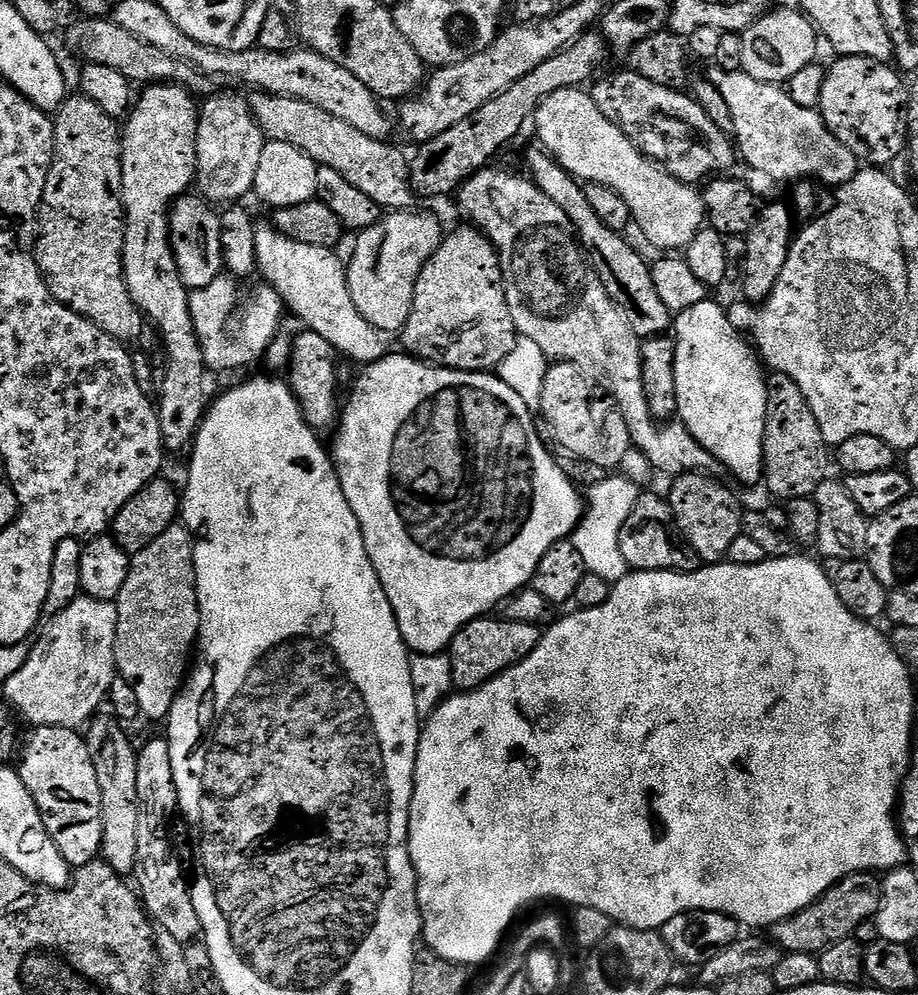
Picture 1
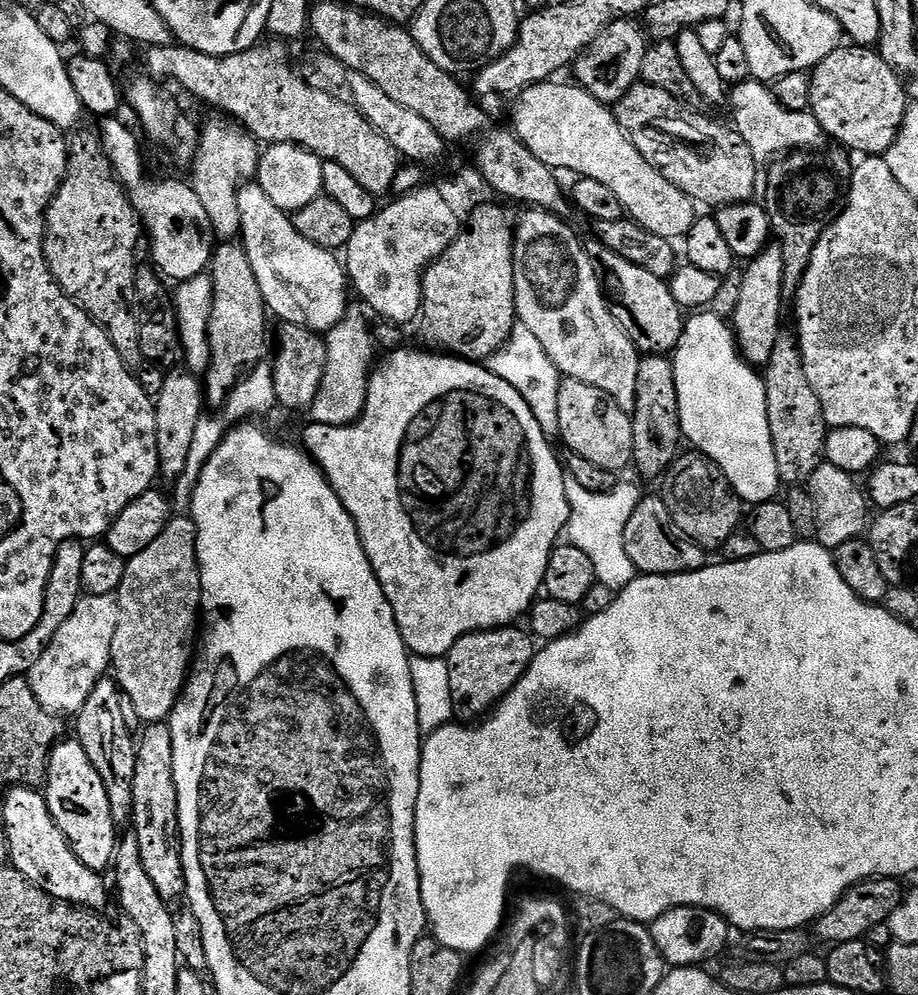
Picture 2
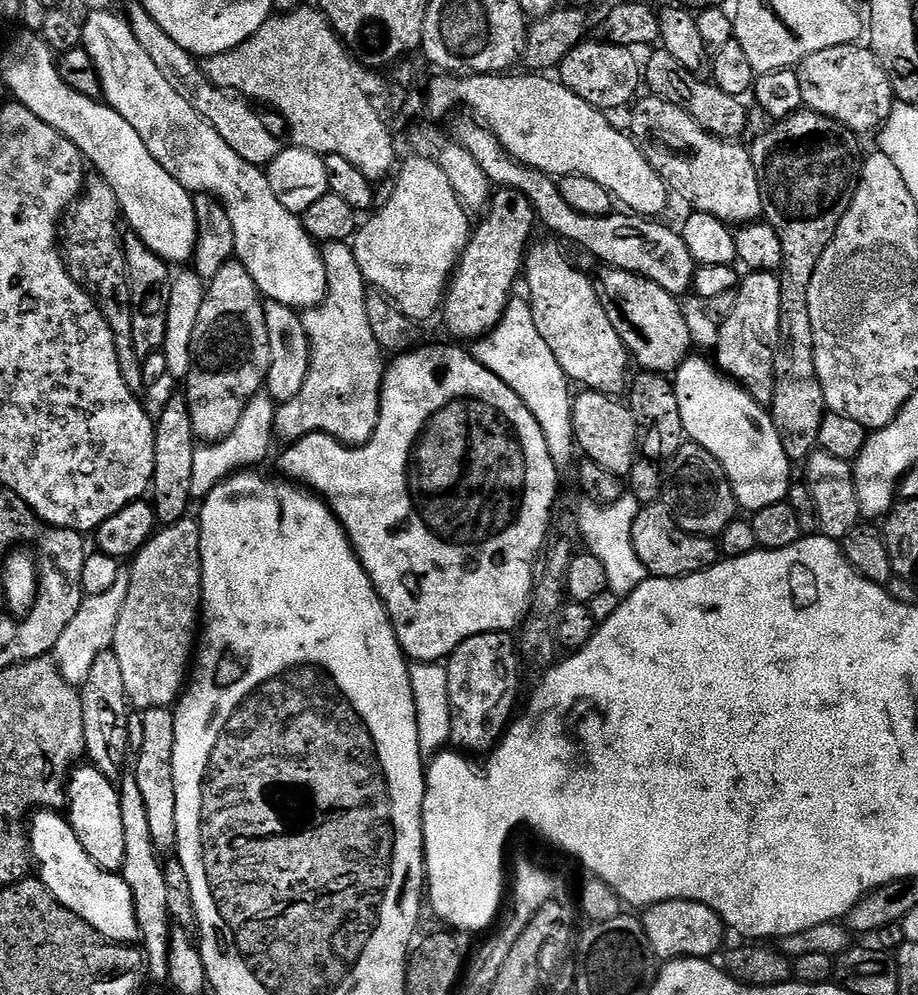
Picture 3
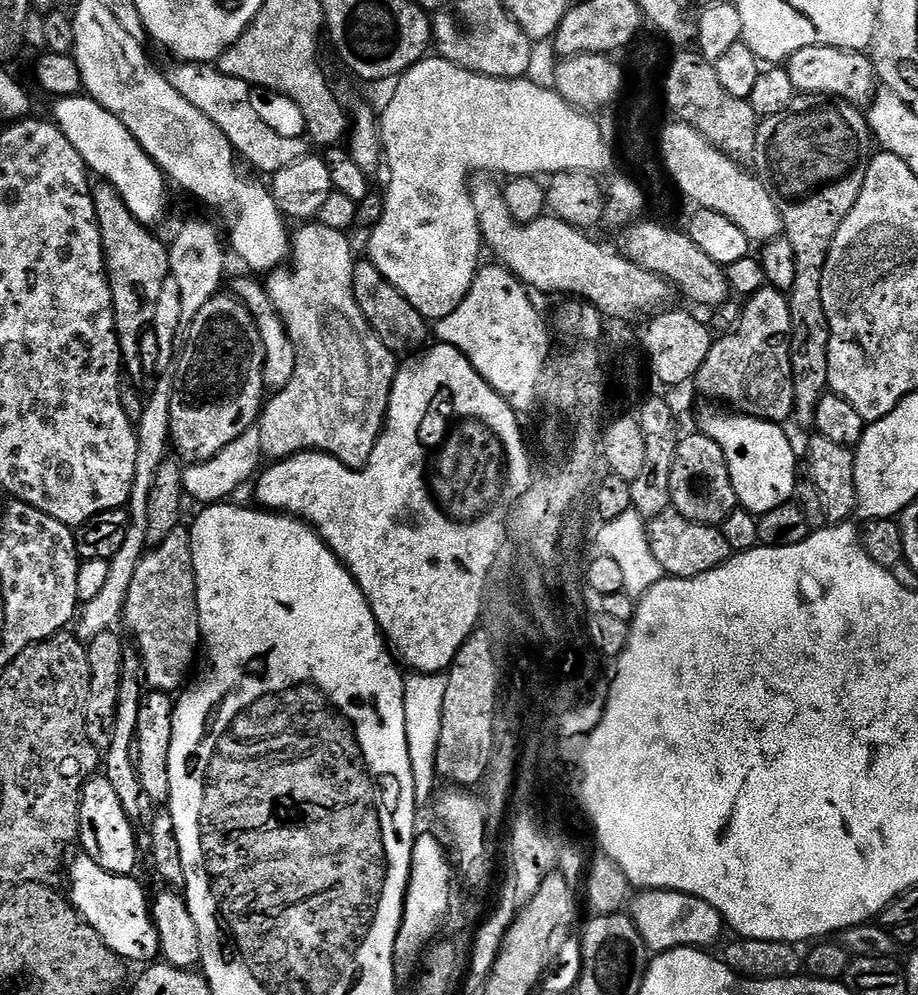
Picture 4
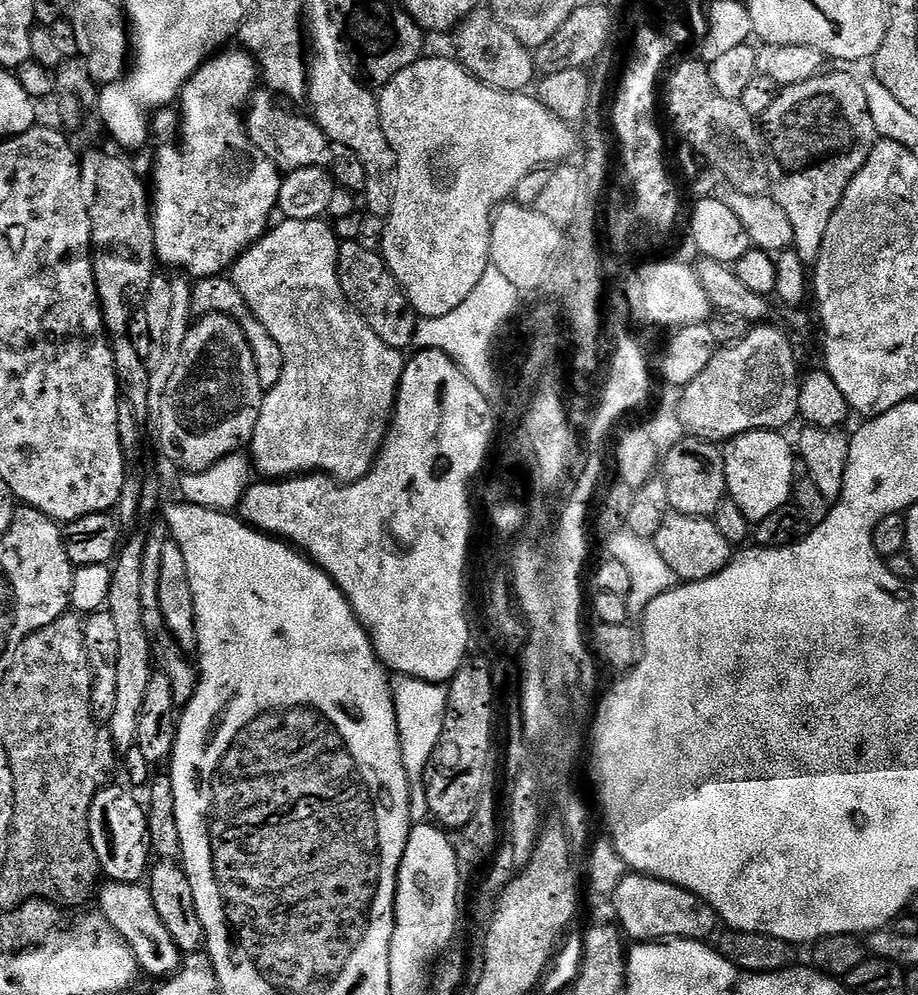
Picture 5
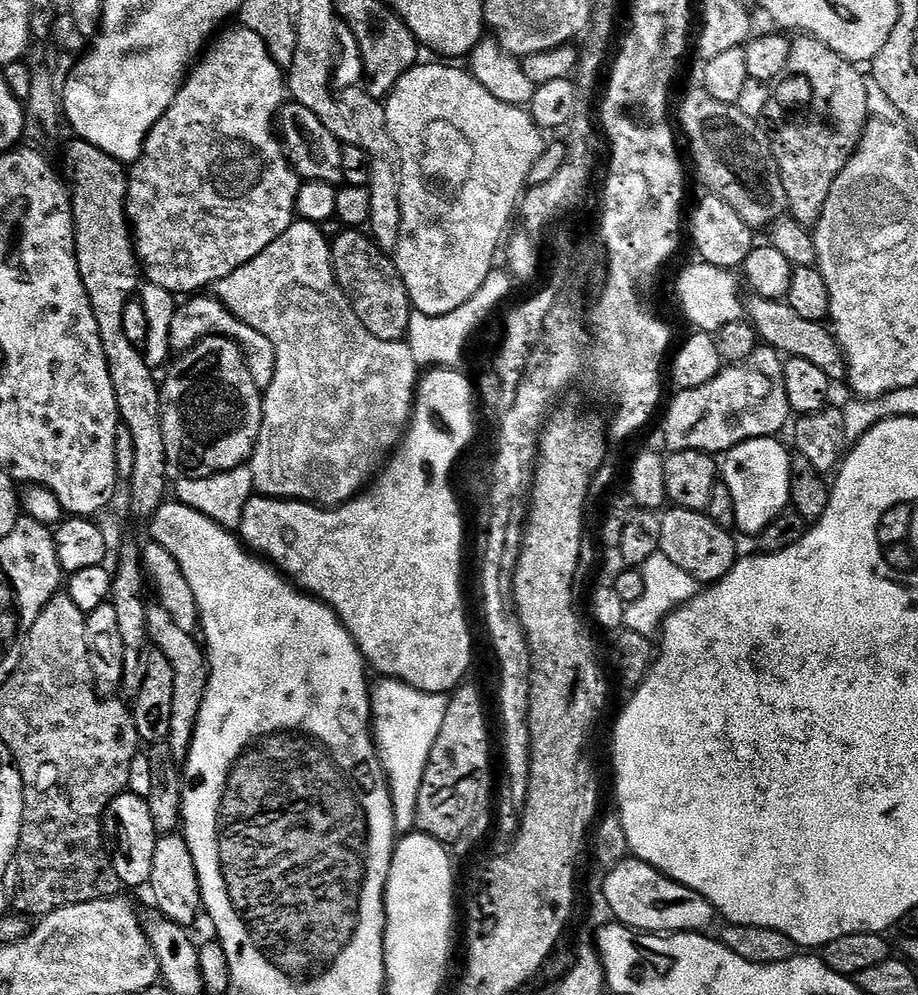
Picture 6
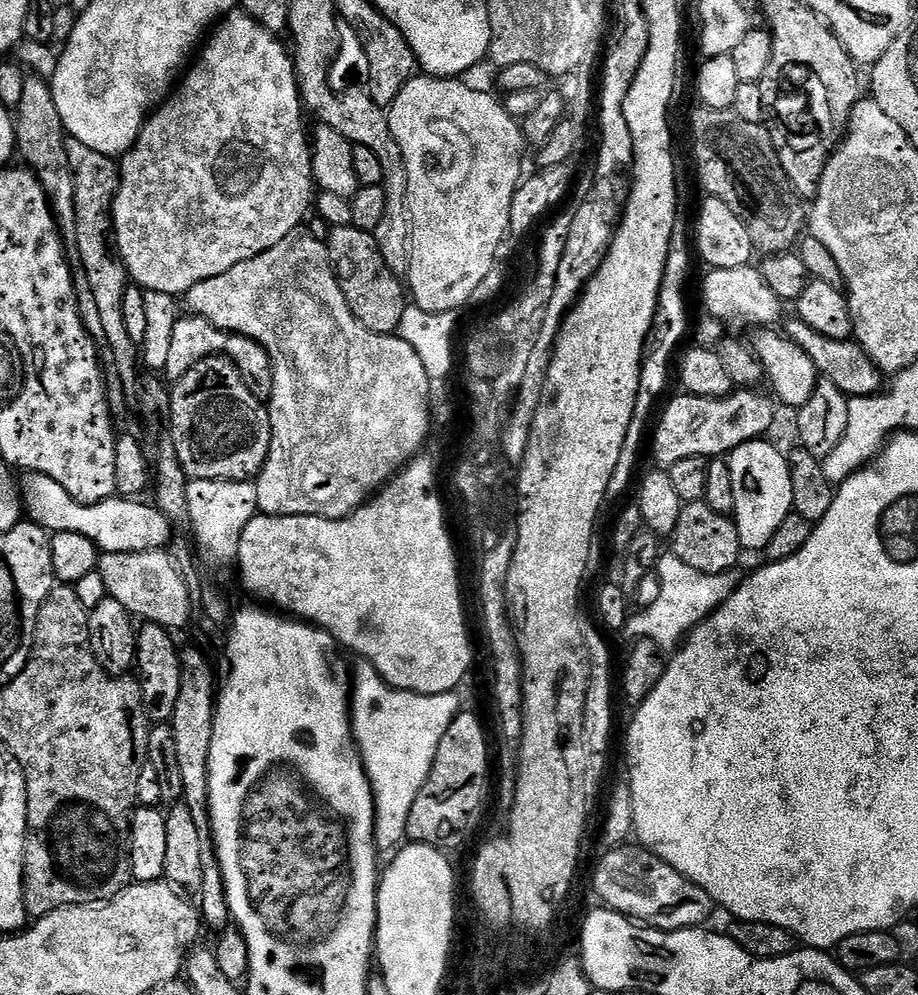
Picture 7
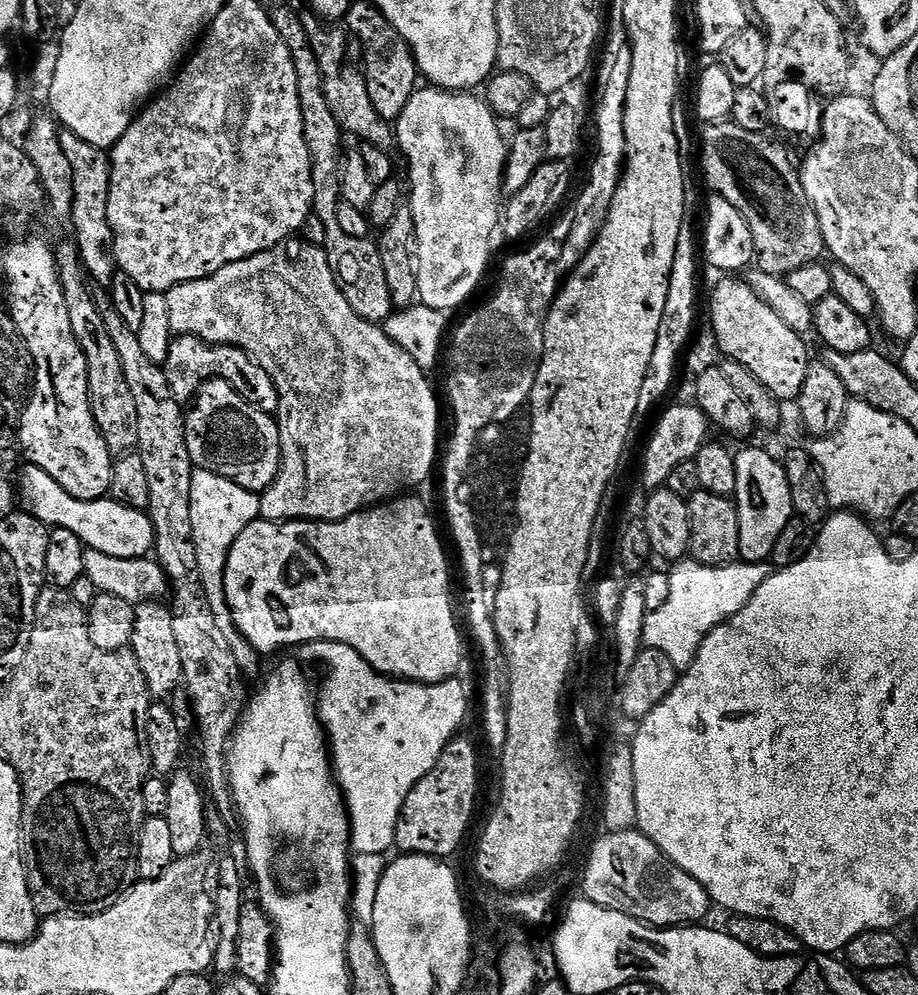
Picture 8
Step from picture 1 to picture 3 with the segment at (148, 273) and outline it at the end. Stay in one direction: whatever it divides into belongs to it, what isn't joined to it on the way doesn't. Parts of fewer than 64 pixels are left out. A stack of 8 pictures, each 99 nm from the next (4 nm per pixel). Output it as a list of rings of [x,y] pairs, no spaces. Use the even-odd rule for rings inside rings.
[[[176,394],[173,400],[166,401],[160,417],[157,415],[154,423],[154,478],[150,489],[150,503],[157,521],[167,526],[185,519],[189,515],[188,507],[193,507],[190,485],[198,441],[190,422],[188,402],[183,395]]]

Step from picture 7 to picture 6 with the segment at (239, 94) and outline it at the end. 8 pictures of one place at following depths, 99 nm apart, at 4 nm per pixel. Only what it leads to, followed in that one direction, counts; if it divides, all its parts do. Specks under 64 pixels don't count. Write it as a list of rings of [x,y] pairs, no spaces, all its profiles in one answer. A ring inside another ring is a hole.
[[[243,26],[235,27],[225,27],[207,45],[198,63],[185,76],[184,85],[178,90],[174,102],[170,102],[166,114],[162,114],[162,118],[158,118],[158,122],[150,130],[143,154],[131,165],[128,172],[128,223],[132,225],[132,239],[136,242],[136,257],[140,260],[147,283],[162,286],[162,290],[170,290],[174,294],[196,294],[207,289],[204,288],[207,284],[208,287],[214,286],[222,278],[234,274],[238,266],[246,266],[250,258],[258,258],[258,254],[262,254],[262,250],[266,250],[266,246],[277,240],[297,219],[296,199],[302,181],[288,161],[288,153],[274,127],[289,95],[286,72],[276,65],[270,50],[266,50],[266,44],[262,42],[262,38],[258,38],[258,34],[254,34],[254,30]]]

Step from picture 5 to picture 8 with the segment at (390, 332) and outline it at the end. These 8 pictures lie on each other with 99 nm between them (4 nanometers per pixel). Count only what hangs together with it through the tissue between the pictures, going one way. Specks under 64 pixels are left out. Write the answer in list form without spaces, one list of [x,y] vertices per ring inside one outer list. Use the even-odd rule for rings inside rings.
[[[272,6],[269,9],[269,16],[294,61],[299,105],[302,111],[302,130],[306,148],[311,156],[311,181],[314,185],[312,210],[325,227],[326,242],[323,249],[327,254],[327,261],[330,262],[336,280],[340,283],[343,296],[353,307],[354,312],[363,320],[382,324],[392,315],[394,305],[389,296],[380,247],[373,239],[367,237],[350,238],[348,234],[343,233],[342,226],[338,223],[338,206],[343,203],[344,149],[342,150],[341,144],[344,132],[324,92],[320,63],[313,47],[310,46],[309,36],[305,32],[303,17],[300,14],[288,6]]]

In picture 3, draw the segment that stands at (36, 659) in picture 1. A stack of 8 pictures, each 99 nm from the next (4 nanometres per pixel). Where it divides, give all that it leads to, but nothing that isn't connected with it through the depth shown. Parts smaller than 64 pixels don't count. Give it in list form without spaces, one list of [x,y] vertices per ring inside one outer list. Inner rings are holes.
[[[122,566],[110,590],[106,590],[103,594],[85,597],[73,621],[66,626],[62,632],[62,637],[59,638],[53,648],[53,659],[69,684],[83,685],[88,680],[90,666],[94,664],[94,659],[98,658],[100,653],[111,649],[114,630],[117,629],[118,618],[121,617],[126,595],[129,594],[130,572],[129,567]]]

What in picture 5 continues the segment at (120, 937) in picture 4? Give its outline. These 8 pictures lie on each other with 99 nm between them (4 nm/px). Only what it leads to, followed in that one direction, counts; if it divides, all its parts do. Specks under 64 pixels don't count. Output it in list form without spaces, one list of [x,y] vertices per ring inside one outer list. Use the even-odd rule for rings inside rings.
[[[108,882],[99,889],[99,915],[105,916],[114,926],[114,930],[130,946],[136,956],[139,971],[148,976],[167,978],[180,969],[182,953],[179,946],[170,938],[170,930],[162,926],[162,918],[158,918],[158,910],[154,910],[154,898],[143,883],[117,884]]]

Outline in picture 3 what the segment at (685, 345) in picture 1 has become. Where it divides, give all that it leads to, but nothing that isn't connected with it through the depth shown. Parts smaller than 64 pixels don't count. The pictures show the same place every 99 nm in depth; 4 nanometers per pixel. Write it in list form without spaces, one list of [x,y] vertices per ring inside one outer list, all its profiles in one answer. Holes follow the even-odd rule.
[[[689,355],[681,362],[674,373],[674,383],[678,394],[678,410],[682,414],[682,426],[685,437],[693,444],[701,444],[726,470],[726,478],[734,490],[734,498],[745,513],[751,514],[766,506],[774,506],[787,501],[788,490],[794,483],[792,477],[793,461],[788,459],[782,446],[782,438],[778,438],[778,430],[774,426],[769,409],[759,404],[745,388],[741,388],[731,376],[725,376],[711,359],[704,356]]]

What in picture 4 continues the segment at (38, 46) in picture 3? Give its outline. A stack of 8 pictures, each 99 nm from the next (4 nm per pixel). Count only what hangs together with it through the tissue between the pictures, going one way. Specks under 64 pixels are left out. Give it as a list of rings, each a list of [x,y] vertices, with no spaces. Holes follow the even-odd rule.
[[[87,96],[59,97],[53,104],[53,123],[58,127],[72,146],[82,155],[89,171],[98,174],[105,183],[112,184],[119,196],[126,202],[127,209],[140,222],[148,227],[155,227],[168,212],[167,177],[157,164],[142,150],[137,140],[102,106]]]

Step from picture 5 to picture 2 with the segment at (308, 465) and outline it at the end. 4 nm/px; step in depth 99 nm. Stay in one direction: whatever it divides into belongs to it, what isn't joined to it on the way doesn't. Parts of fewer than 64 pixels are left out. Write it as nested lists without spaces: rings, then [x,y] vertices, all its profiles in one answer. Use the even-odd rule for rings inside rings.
[[[352,310],[327,331],[324,345],[326,346],[326,374],[310,409],[311,423],[330,426],[352,424],[363,414],[366,406],[368,379],[374,371],[372,355],[378,352],[373,333],[370,331],[370,325],[368,326],[364,321],[363,314]]]

